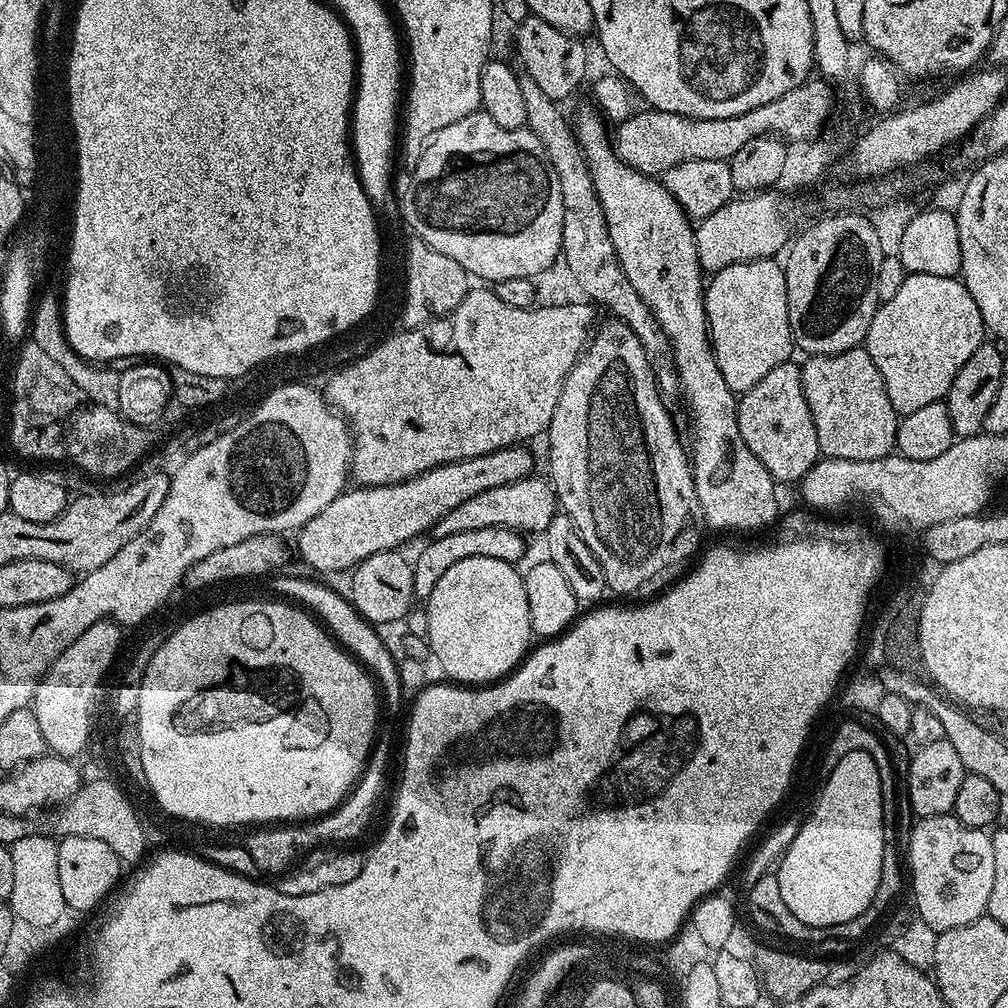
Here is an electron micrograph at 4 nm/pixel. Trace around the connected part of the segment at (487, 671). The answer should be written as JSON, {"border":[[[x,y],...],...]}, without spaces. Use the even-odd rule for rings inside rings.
{"border":[[[462,558],[450,566],[426,597],[430,630],[426,637],[434,660],[444,667],[445,677],[464,686],[484,686],[507,677],[525,659],[528,643],[534,640],[530,626],[530,602],[526,602],[526,586],[521,569],[498,558]]]}

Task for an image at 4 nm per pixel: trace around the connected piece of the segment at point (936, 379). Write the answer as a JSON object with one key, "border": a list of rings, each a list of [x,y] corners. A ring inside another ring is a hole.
{"border":[[[913,272],[905,275],[902,287],[898,294],[894,294],[894,298],[883,301],[877,307],[870,322],[866,347],[874,366],[878,366],[878,374],[882,374],[890,406],[894,406],[897,414],[905,417],[914,414],[914,410],[922,410],[922,406],[930,406],[930,402],[944,400],[958,370],[966,366],[970,354],[974,354],[974,350],[978,350],[978,346],[985,340],[982,314],[963,282],[955,276]]]}

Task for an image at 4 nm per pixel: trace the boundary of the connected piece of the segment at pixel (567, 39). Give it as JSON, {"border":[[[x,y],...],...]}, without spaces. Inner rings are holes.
{"border":[[[528,15],[521,24],[515,25],[516,31],[516,52],[520,55],[520,62],[523,66],[522,72],[534,78],[546,94],[557,102],[564,102],[564,99],[579,86],[588,72],[588,52],[584,49],[583,39],[566,34],[550,22],[542,22],[542,18]]]}

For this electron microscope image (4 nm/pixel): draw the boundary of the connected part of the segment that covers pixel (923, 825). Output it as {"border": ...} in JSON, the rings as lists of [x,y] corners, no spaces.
{"border":[[[955,814],[926,816],[913,823],[912,835],[906,841],[906,847],[906,867],[915,899],[914,912],[927,926],[942,933],[954,926],[966,926],[987,913],[990,889],[994,886],[994,846],[991,835],[985,829],[966,826]]]}

